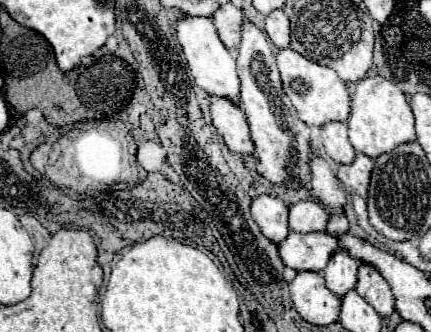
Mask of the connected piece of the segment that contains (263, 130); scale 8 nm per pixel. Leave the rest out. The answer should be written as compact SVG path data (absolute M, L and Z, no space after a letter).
M244 22L240 34L242 42L236 60L238 76L242 82L240 102L250 122L250 132L258 156L256 164L258 172L276 184L282 184L286 180L296 180L300 184L306 184L310 180L308 162L312 154L316 154L310 140L310 128L296 116L294 106L290 104L288 96L282 90L280 74L276 68L276 56L272 52L272 42L266 36L266 32L252 22Z

